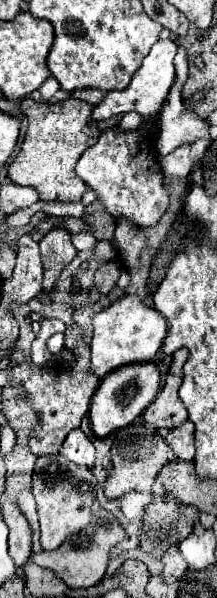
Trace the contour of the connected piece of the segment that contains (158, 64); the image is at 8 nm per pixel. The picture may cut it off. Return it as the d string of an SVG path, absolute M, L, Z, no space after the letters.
M158 40L150 54L144 58L142 66L136 70L132 84L128 84L128 88L124 90L112 90L108 92L108 96L104 98L104 102L100 102L94 112L92 118L94 120L106 120L114 114L126 114L126 112L140 112L144 116L156 116L160 112L160 108L164 106L168 92L176 80L176 68L174 68L174 56L176 56L178 46L172 40Z

